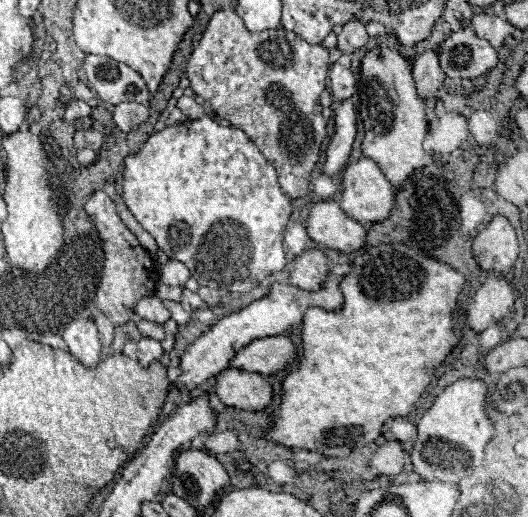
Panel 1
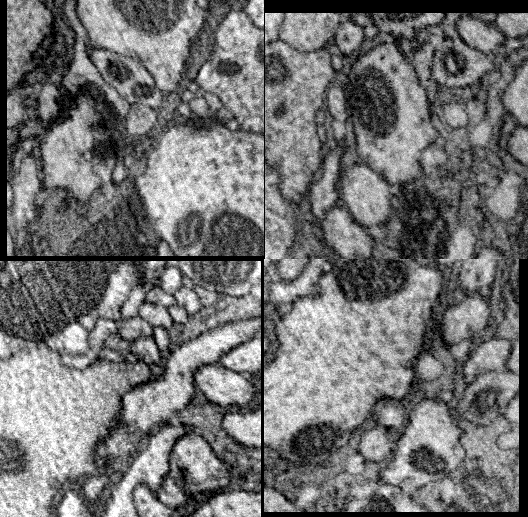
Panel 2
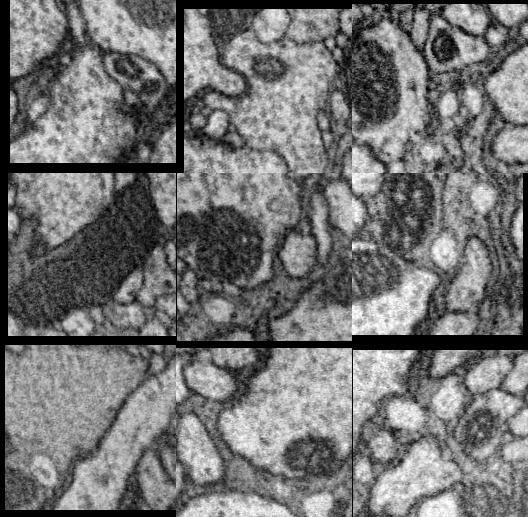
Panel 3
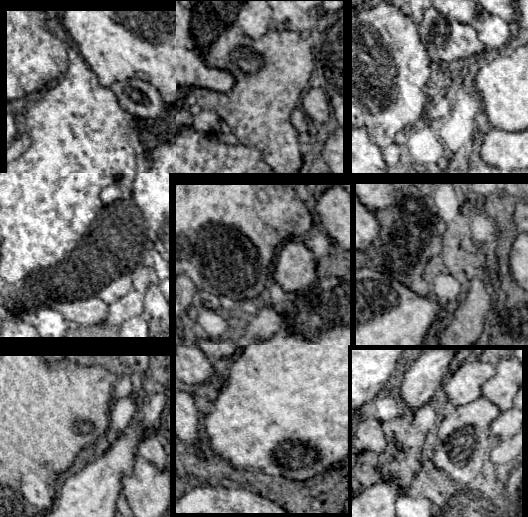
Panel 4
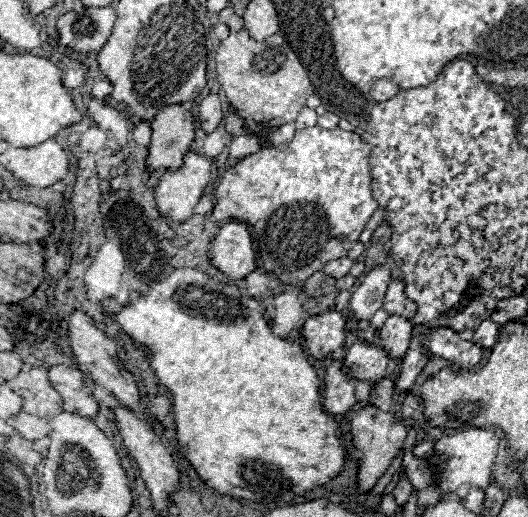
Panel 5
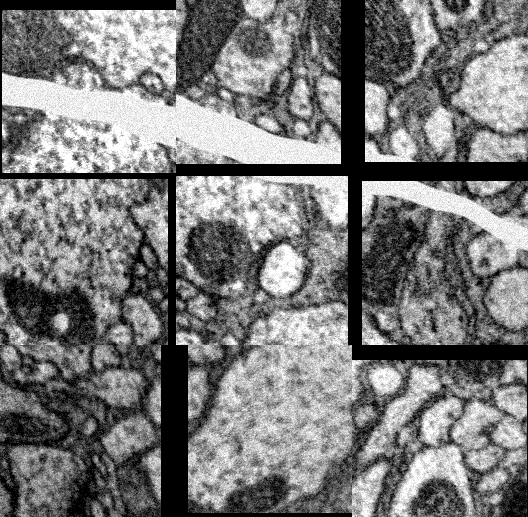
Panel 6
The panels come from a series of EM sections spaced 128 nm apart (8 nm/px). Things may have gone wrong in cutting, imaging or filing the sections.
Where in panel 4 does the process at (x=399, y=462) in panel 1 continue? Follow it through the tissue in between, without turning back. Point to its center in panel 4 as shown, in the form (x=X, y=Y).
(x=369, y=431)

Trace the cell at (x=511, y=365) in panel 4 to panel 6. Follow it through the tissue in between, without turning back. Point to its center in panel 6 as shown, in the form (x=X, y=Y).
(x=470, y=432)

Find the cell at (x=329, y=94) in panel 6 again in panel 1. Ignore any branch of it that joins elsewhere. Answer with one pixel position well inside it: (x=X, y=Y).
(x=367, y=197)

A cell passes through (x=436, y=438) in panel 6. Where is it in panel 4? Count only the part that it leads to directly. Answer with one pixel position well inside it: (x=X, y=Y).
(x=463, y=387)

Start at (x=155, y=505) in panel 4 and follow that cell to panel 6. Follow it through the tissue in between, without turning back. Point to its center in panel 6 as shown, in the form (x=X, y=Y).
(x=134, y=435)

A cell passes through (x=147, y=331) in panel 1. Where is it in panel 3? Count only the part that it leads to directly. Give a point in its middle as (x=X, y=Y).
(x=123, y=316)

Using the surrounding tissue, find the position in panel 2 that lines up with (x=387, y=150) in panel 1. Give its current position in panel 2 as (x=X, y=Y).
(x=388, y=163)

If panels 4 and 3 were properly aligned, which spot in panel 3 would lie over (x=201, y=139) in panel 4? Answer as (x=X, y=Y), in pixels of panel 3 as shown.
(x=218, y=148)

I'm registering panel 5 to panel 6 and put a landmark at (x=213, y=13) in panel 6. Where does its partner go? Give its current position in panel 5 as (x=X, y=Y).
(x=308, y=35)

